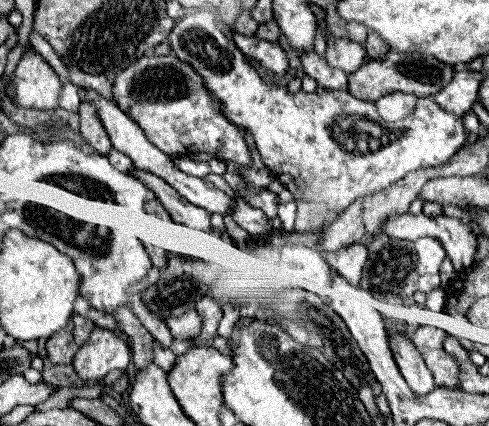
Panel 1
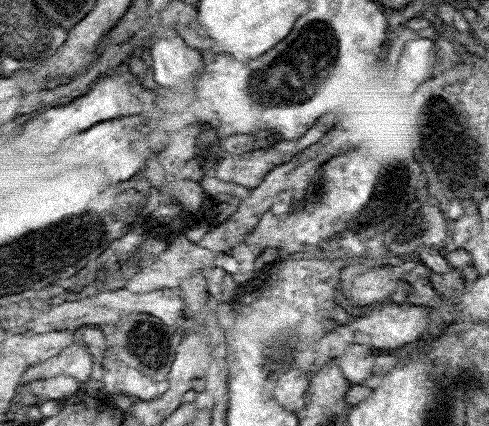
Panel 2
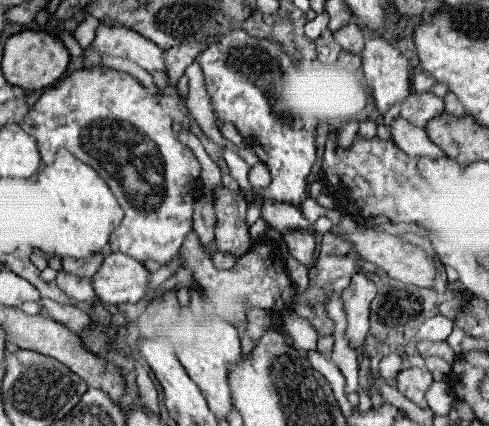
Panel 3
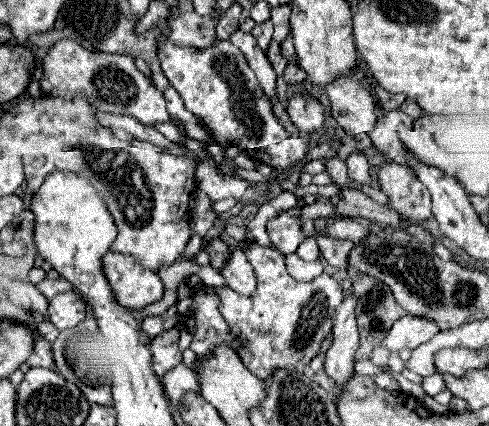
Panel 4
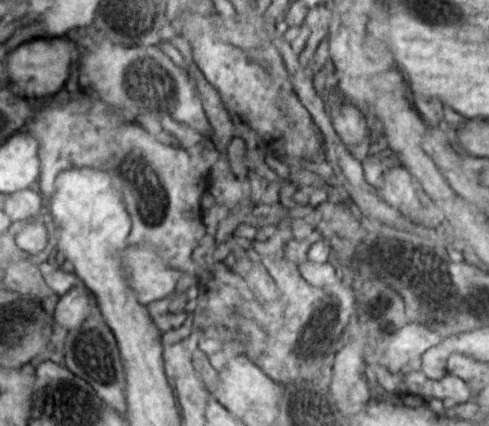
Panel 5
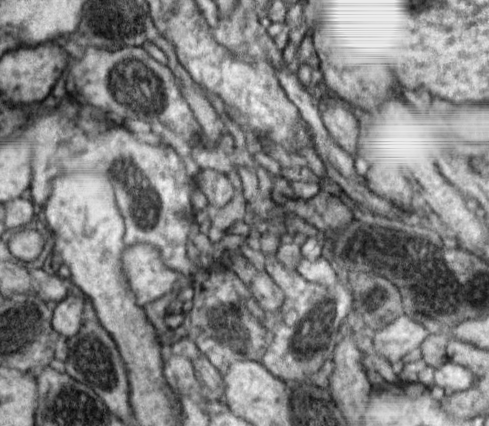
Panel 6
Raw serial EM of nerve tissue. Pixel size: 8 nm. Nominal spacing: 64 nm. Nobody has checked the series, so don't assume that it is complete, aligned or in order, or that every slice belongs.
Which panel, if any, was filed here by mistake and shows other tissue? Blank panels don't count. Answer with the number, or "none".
none

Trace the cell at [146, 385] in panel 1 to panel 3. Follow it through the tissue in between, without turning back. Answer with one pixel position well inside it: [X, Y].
[186, 406]

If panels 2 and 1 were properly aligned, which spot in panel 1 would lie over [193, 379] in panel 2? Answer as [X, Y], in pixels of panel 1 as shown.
[410, 211]

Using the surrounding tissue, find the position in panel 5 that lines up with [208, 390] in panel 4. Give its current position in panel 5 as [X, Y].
[217, 388]

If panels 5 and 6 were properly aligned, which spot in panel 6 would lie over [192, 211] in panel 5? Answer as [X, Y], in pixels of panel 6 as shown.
[185, 211]

